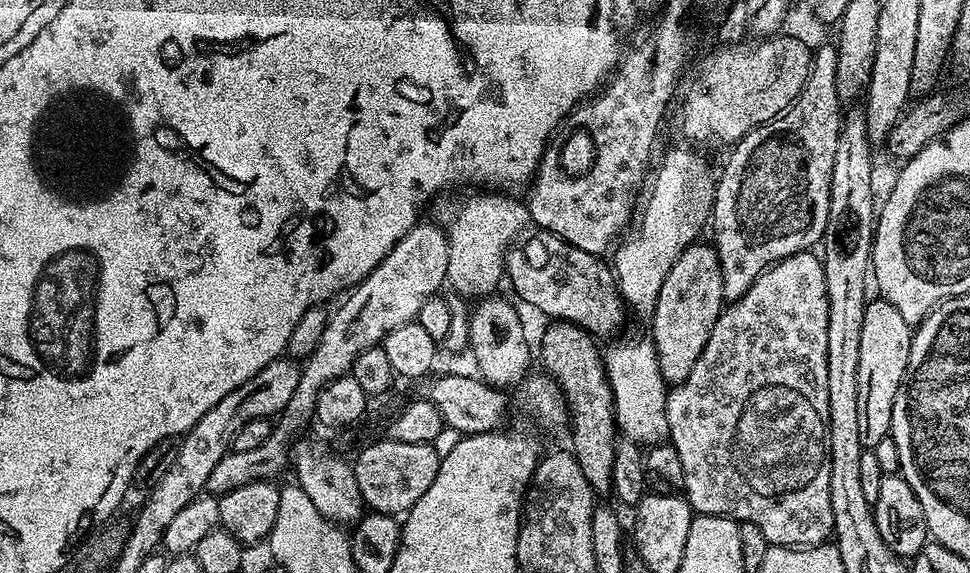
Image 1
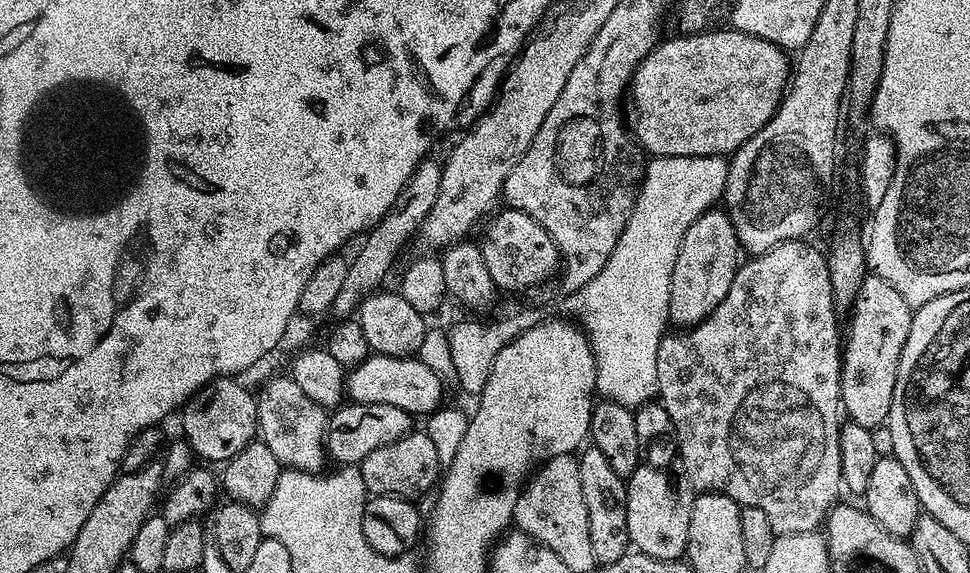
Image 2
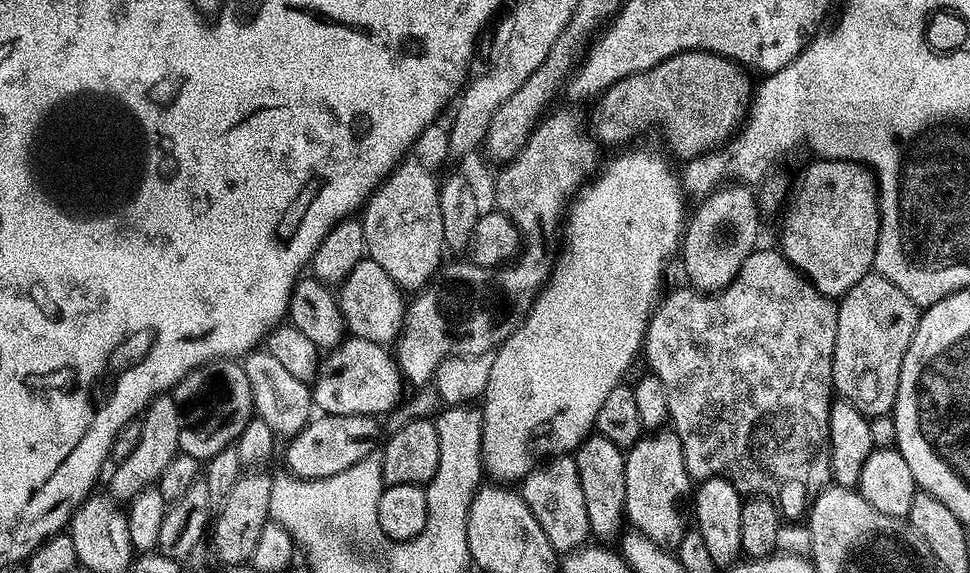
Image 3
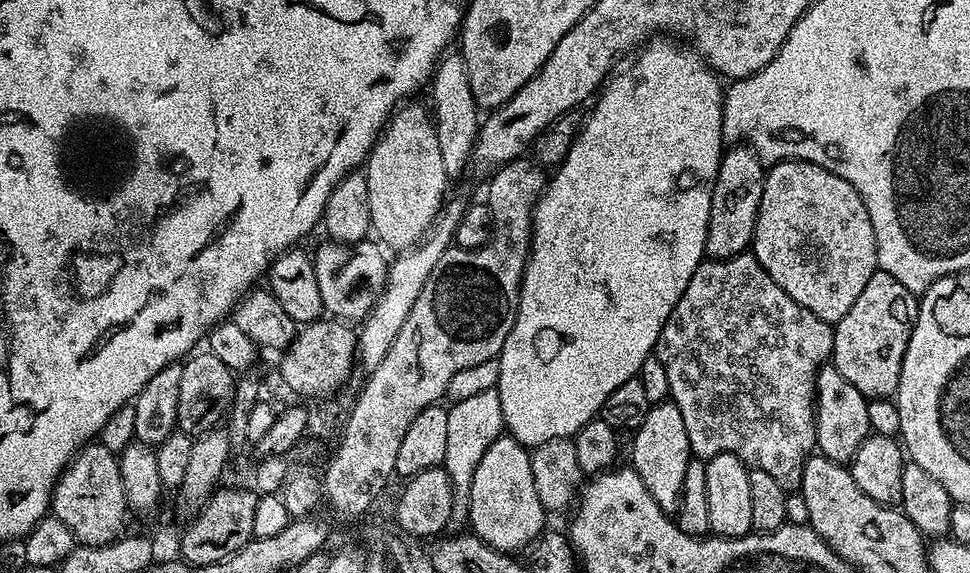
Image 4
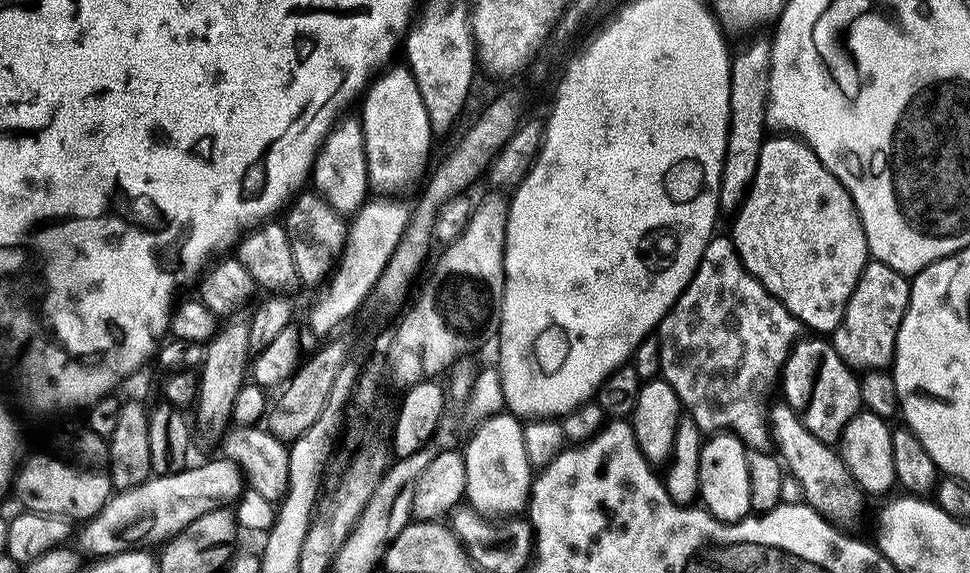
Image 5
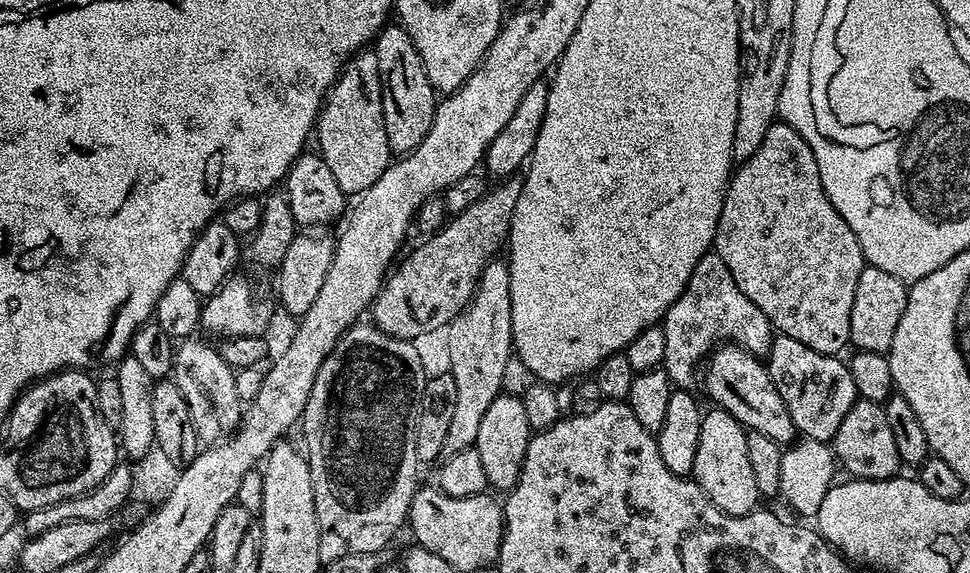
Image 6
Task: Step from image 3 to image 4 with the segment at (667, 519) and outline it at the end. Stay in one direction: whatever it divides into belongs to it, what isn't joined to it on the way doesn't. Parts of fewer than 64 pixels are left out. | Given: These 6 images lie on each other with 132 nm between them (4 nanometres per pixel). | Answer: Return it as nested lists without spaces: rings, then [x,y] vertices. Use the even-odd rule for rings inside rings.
[[[671,402],[653,403],[633,436],[636,437],[632,440],[630,467],[642,478],[646,490],[650,490],[654,502],[658,502],[660,509],[669,514],[675,513],[680,501],[682,478],[685,477],[692,452],[686,434],[686,422],[682,422],[678,406]]]

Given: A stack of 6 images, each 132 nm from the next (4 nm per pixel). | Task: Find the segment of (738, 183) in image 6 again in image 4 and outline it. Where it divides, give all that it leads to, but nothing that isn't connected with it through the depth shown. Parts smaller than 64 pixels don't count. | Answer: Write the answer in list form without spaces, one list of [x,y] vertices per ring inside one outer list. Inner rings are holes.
[[[799,158],[781,160],[767,169],[750,252],[786,294],[833,326],[854,306],[858,294],[862,294],[878,268],[874,226],[858,190],[839,171]]]

